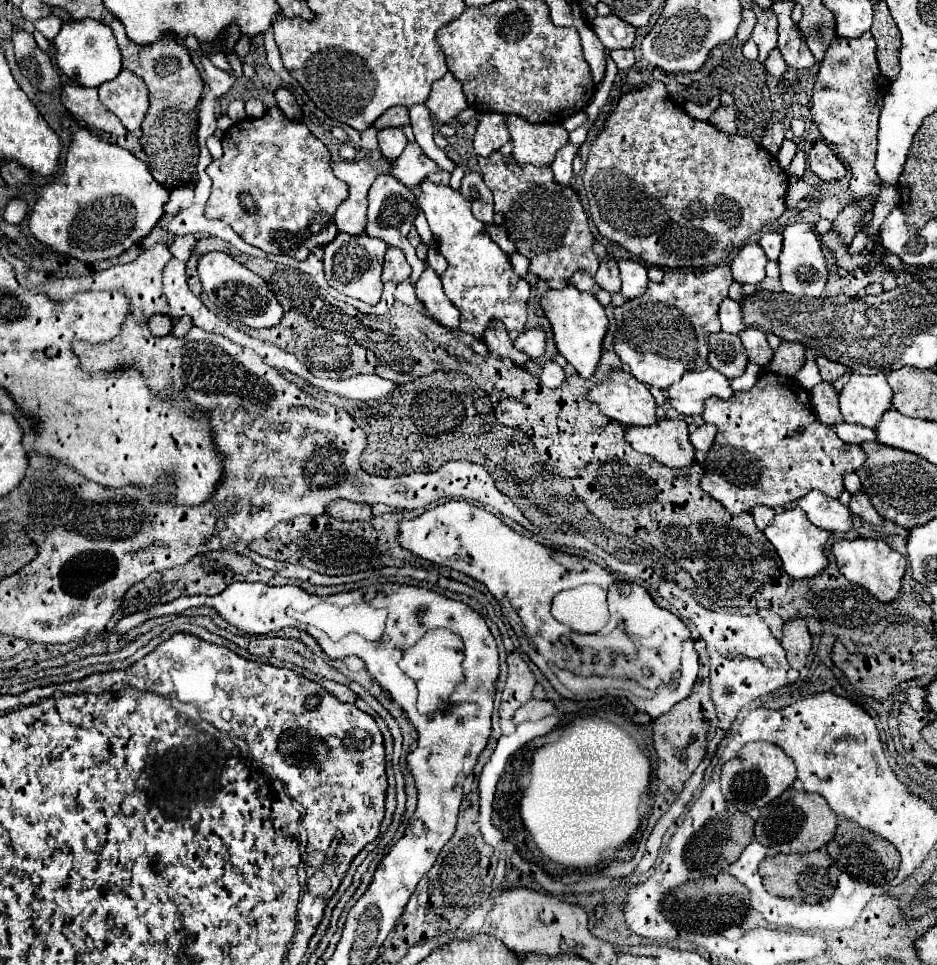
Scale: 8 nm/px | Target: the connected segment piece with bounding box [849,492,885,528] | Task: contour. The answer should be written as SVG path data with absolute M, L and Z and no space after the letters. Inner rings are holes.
M857 492L851 496L851 502L849 502L849 510L853 512L853 516L859 516L863 522L869 522L869 524L875 524L879 528L883 528L883 518L877 514L877 510L871 506L869 498L865 492Z

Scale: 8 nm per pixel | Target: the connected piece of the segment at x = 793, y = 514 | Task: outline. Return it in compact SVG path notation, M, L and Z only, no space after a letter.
M799 506L779 510L777 516L773 518L773 522L763 530L763 534L775 546L775 550L783 562L783 570L795 580L817 576L829 564L829 558L825 554L825 544L829 540L829 532L813 526Z

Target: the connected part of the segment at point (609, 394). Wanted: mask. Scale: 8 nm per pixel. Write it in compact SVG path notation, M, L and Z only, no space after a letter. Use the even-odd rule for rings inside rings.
M627 370L613 372L605 384L593 386L587 392L587 398L597 402L605 416L623 426L649 426L659 420L649 388L635 380Z

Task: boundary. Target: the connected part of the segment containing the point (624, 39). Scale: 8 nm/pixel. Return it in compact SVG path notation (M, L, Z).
M609 14L609 16L597 16L593 22L593 32L599 36L605 48L631 48L635 40L635 28L621 18Z

